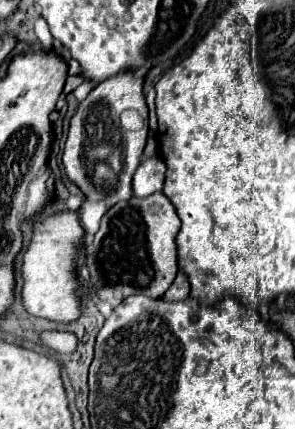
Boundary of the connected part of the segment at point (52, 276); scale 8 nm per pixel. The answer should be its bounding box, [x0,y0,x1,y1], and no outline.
[22,212,82,322]

